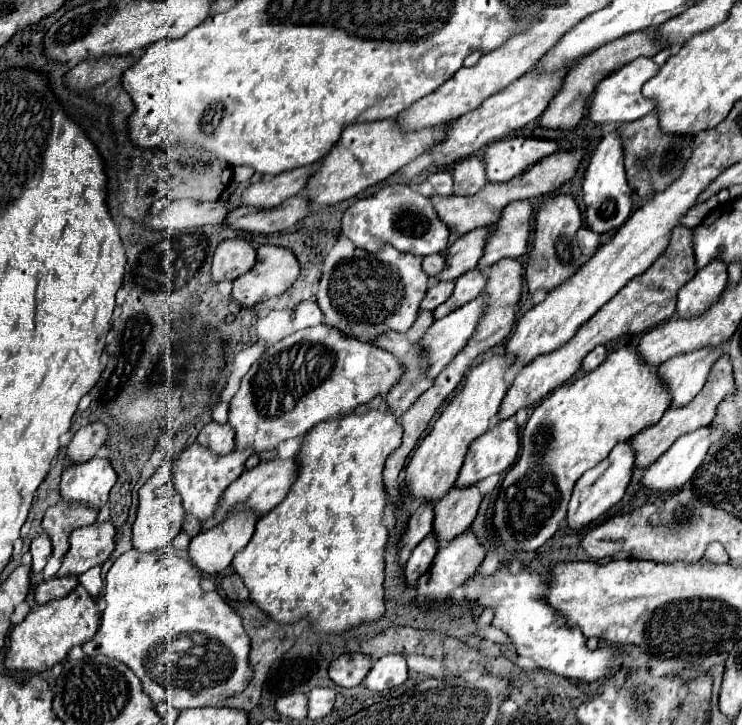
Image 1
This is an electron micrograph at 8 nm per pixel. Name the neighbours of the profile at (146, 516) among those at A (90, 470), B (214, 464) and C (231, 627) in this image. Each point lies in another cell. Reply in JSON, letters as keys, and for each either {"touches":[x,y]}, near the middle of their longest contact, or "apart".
{"A":"apart","B":{"touches":[175,485]},"C":{"touches":[148,552]}}

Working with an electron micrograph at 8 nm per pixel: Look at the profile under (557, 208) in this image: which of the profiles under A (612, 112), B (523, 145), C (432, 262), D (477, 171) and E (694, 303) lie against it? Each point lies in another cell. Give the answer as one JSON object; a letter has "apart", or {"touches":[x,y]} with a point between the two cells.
{"A":"apart","B":"apart","C":"apart","D":"apart","E":"apart"}

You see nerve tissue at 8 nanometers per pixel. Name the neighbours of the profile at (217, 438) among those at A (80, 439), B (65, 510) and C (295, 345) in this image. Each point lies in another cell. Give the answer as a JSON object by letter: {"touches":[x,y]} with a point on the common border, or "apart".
{"A":"apart","B":"apart","C":{"touches":[234,433]}}

